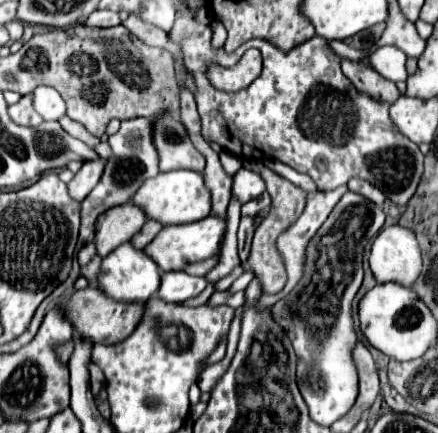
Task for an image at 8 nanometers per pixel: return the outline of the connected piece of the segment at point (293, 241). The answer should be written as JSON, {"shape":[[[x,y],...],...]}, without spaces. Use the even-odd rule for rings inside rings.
{"shape":[[[338,187],[338,189],[334,189],[334,191],[314,191],[314,193],[308,193],[306,209],[304,209],[304,213],[300,215],[300,219],[296,219],[296,222],[284,231],[284,233],[280,233],[280,237],[276,239],[276,249],[278,249],[280,257],[284,259],[284,267],[288,269],[288,281],[279,294],[276,294],[276,296],[270,295],[270,299],[274,299],[274,303],[280,299],[284,299],[284,297],[294,289],[294,285],[300,281],[302,271],[304,271],[304,253],[306,253],[308,241],[312,239],[312,235],[316,233],[316,229],[320,229],[320,225],[324,223],[324,219],[330,215],[330,211],[334,209],[334,205],[340,201],[340,197],[342,197],[346,191],[348,191],[346,187]]]}

